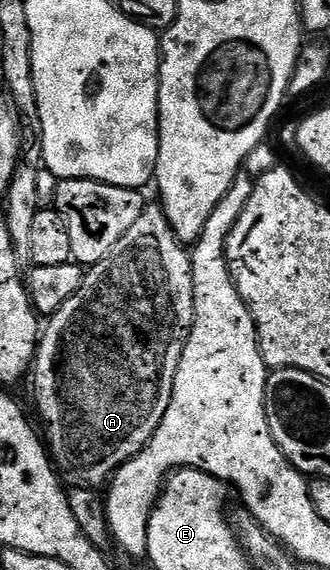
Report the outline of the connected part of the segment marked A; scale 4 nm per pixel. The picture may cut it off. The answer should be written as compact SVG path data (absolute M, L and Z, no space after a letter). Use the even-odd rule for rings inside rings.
M149 204L146 205L143 212L139 212L139 220L135 220L135 224L131 224L131 228L127 228L127 232L123 232L119 244L115 244L115 248L111 248L111 252L107 252L107 256L103 256L103 260L99 260L84 271L81 286L75 292L75 296L71 296L71 300L67 300L67 304L63 304L63 308L48 315L43 326L43 333L37 343L35 365L31 370L33 398L37 401L37 414L41 417L42 427L40 426L40 429L43 431L43 441L56 469L63 475L66 483L90 488L104 487L124 462L131 460L149 443L151 436L157 431L167 412L167 404L171 404L175 372L179 368L185 339L193 327L194 308L195 288L193 287L193 260L190 251L177 241L160 205Z

